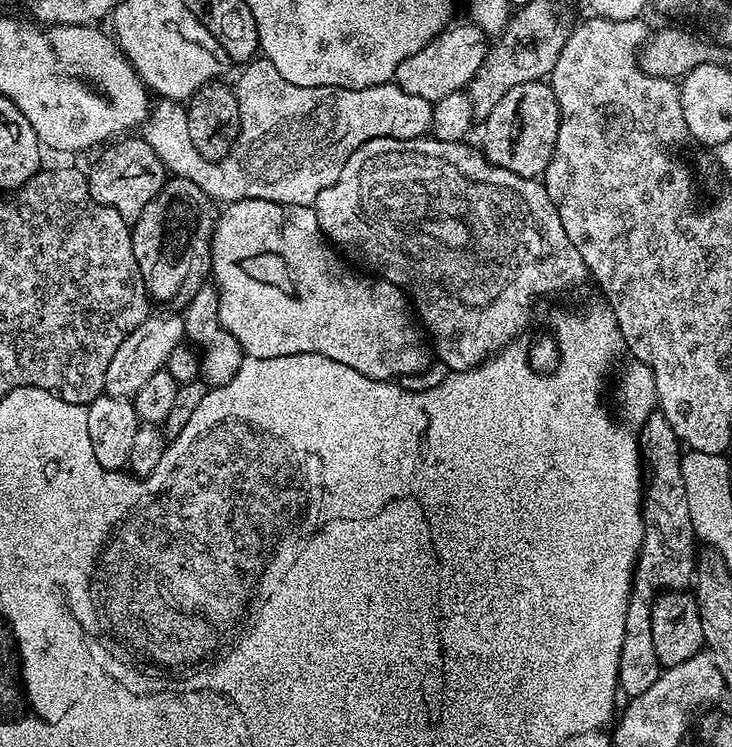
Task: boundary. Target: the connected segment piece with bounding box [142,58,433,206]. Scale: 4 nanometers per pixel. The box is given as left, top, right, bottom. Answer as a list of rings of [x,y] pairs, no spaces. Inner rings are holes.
[[[257,58],[251,61],[241,72],[244,73],[241,74],[240,81],[234,84],[234,91],[238,102],[238,114],[240,115],[240,132],[236,143],[232,147],[232,151],[223,160],[208,161],[194,148],[193,139],[190,138],[189,127],[187,125],[187,110],[183,103],[163,98],[157,99],[155,103],[151,105],[148,119],[145,120],[142,125],[142,138],[148,143],[150,150],[154,150],[154,154],[158,154],[158,158],[164,163],[165,169],[167,169],[173,177],[189,179],[190,182],[194,182],[194,185],[203,190],[205,194],[215,202],[224,200],[223,203],[225,205],[230,205],[234,203],[235,200],[265,200],[266,202],[278,202],[279,204],[307,204],[312,206],[315,205],[318,194],[322,194],[322,190],[326,190],[326,186],[334,186],[334,182],[338,182],[338,174],[342,174],[342,166],[346,166],[350,154],[354,154],[354,150],[358,150],[358,146],[362,146],[374,138],[386,138],[387,136],[390,138],[398,138],[399,140],[419,140],[427,137],[432,130],[433,103],[427,101],[426,98],[415,97],[413,94],[408,94],[395,82],[379,84],[373,88],[294,86],[294,82],[286,82],[286,78],[282,78],[282,74],[278,74],[278,70],[274,70],[272,63],[263,58]]]

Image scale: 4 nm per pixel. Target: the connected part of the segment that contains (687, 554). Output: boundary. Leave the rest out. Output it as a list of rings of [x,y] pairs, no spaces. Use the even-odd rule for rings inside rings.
[[[657,410],[648,416],[640,430],[641,453],[647,460],[651,477],[646,480],[642,492],[641,512],[644,522],[644,541],[636,570],[632,573],[632,597],[626,610],[626,634],[622,642],[622,658],[618,670],[618,685],[625,697],[642,694],[660,677],[662,671],[654,654],[654,642],[650,634],[652,603],[665,592],[678,592],[693,583],[698,555],[698,541],[692,533],[690,511],[682,478],[682,445],[670,424]],[[649,460],[649,462],[648,462]],[[688,584],[688,585],[687,585]]]

